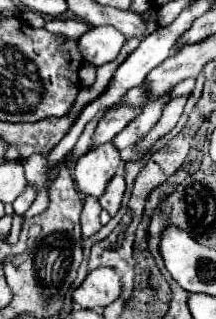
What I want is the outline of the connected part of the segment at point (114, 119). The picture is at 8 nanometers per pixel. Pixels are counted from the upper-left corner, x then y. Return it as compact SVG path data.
M119 107L119 109L109 109L105 113L105 117L99 121L93 137L91 137L91 145L89 149L95 149L99 145L105 145L109 143L129 121L133 121L133 117L137 117L137 113L141 111L139 109L133 109L133 107Z

